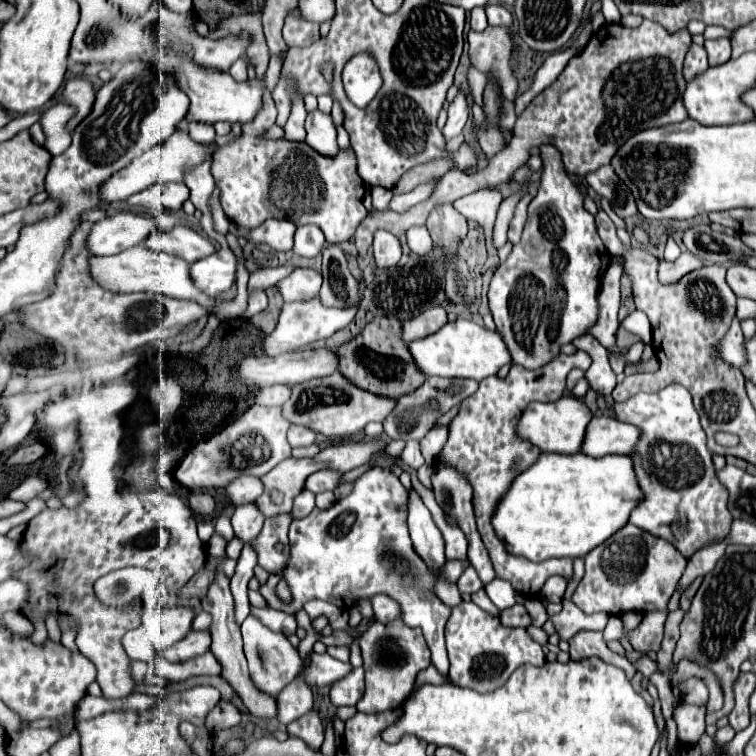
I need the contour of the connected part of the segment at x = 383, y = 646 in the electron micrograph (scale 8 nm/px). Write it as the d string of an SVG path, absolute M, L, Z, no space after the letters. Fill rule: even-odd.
M374 623L362 637L358 639L364 659L364 671L366 671L366 693L358 701L358 711L362 713L382 713L388 709L396 709L404 697L410 695L416 683L416 675L420 669L426 669L430 665L430 653L428 643L422 635L422 629L394 629L384 623Z

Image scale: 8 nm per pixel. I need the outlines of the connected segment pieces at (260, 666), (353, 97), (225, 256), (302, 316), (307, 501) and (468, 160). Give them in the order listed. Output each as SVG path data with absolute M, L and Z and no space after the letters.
M248 617L242 625L242 639L244 639L244 655L248 659L248 669L254 685L268 693L278 695L302 669L302 659L298 651L292 647L292 643L282 633L270 631L266 625L262 625L256 617Z
M360 53L348 61L348 65L344 65L342 79L346 95L356 107L366 107L382 87L380 69L376 61L372 61L370 53Z
M226 245L220 247L214 255L192 263L190 275L198 289L208 293L210 297L220 297L236 283L238 271L238 257Z
M312 299L306 303L284 303L276 329L270 335L266 335L266 339L264 339L264 351L270 357L298 351L298 349L302 349L314 341L328 339L336 331L348 327L350 321L354 319L354 315L356 315L356 309L328 309L320 303L320 299Z
M304 489L296 499L294 499L294 507L292 507L292 515L298 519L298 517L304 517L304 515L308 515L312 509L314 509L314 499L316 499L316 495L312 493L312 491L308 491L308 489Z
M462 145L460 153L456 155L456 169L466 169L470 165L474 165L474 151L470 145Z

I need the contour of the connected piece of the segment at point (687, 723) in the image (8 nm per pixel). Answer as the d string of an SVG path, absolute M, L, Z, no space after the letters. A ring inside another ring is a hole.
M680 703L674 709L674 721L678 723L678 741L680 743L698 741L706 731L704 717L706 717L706 703L704 705Z

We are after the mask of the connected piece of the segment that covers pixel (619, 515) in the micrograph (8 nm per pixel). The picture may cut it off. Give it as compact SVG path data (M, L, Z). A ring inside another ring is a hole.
M542 453L538 461L520 473L508 493L498 503L492 517L492 525L498 537L506 543L506 549L514 555L522 555L530 561L544 561L550 557L584 557L596 545L602 545L612 533L628 523L628 517L636 505L644 501L644 493L636 481L632 459L626 455L606 455L600 459L586 457L584 453L562 455Z

